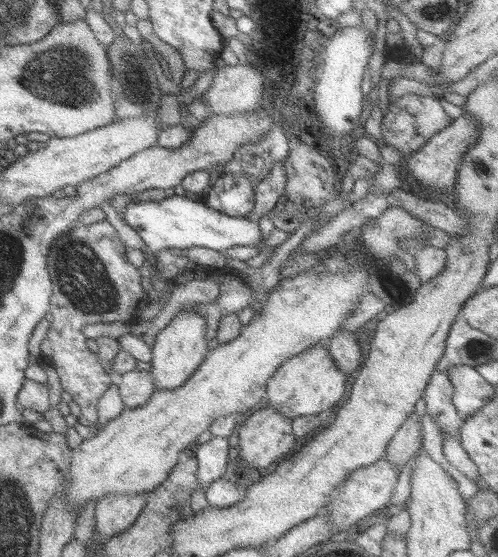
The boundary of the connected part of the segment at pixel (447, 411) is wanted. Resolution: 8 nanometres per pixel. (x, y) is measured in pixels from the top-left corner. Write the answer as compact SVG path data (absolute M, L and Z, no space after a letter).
M445 370L432 373L422 395L425 413L436 424L441 443L445 435L457 435L460 424L463 422L452 405L452 394L453 387Z

